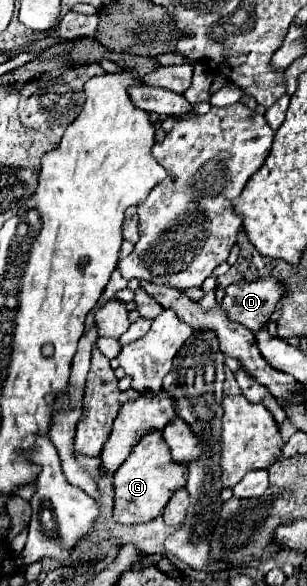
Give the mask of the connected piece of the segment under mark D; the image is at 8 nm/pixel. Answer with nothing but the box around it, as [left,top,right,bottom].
[222,278,282,332]

